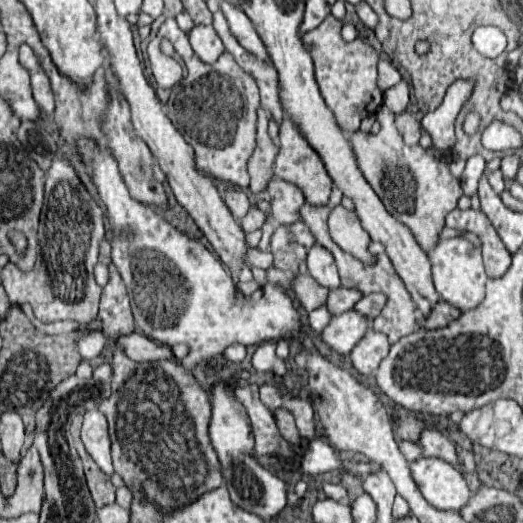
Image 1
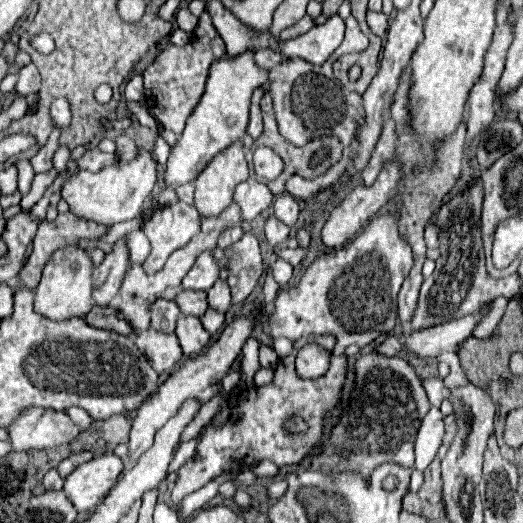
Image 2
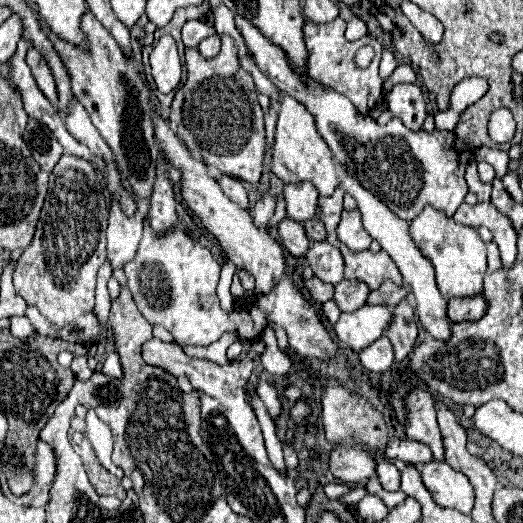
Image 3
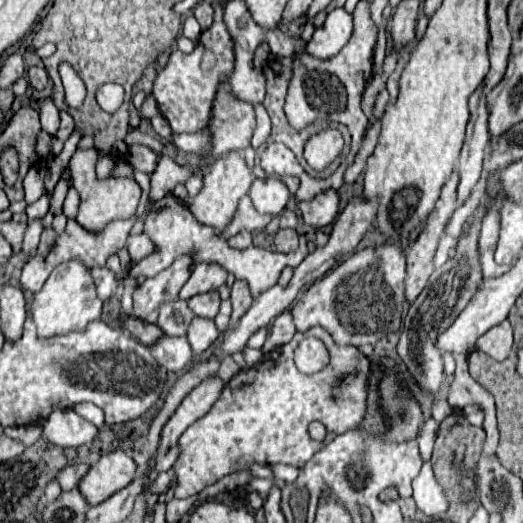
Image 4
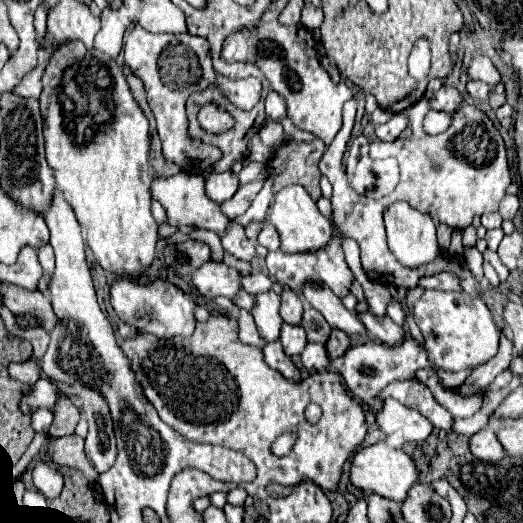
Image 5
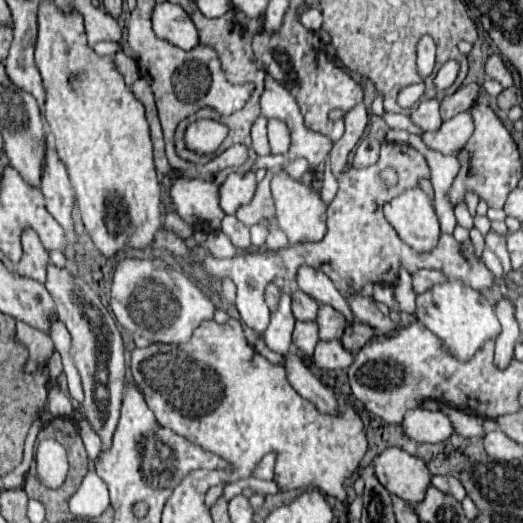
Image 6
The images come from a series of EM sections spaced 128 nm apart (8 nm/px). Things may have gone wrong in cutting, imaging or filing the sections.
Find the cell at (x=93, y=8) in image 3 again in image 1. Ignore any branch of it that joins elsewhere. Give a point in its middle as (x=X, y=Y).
(x=197, y=194)

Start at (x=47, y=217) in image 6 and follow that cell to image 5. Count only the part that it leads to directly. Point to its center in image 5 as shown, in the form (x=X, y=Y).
(x=10, y=226)

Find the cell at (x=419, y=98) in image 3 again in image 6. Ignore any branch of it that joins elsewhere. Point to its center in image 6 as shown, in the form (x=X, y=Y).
(x=368, y=153)

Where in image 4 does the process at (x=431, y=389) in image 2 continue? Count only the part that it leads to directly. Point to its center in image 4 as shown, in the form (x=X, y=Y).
(x=440, y=409)

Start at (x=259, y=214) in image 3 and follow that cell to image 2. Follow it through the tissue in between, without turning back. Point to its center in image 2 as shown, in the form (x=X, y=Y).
(x=275, y=232)

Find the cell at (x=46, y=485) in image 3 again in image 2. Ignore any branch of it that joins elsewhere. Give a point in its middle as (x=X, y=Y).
(x=501, y=508)

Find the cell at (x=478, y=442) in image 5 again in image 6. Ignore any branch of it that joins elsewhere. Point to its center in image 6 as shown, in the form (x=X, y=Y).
(x=496, y=443)

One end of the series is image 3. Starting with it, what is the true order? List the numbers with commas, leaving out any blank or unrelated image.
3, 1, 2, 4, 6, 5

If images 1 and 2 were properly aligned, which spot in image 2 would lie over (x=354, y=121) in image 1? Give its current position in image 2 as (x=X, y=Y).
(x=168, y=121)

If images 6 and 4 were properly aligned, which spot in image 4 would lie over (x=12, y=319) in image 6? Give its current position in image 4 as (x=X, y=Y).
(x=510, y=319)

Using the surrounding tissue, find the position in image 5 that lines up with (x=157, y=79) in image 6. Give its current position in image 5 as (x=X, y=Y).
(x=157, y=79)

